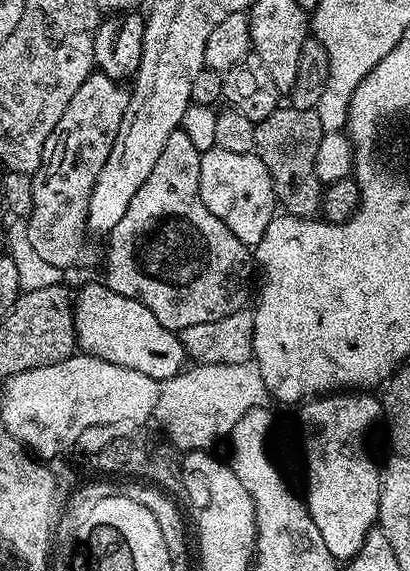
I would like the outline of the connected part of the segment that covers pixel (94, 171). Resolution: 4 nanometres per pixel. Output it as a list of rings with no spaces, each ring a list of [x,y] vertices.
[[[97,70],[90,73],[90,78],[84,82],[76,94],[72,94],[72,102],[68,102],[68,110],[64,110],[64,118],[56,122],[56,130],[48,138],[46,154],[38,171],[33,173],[32,210],[28,217],[28,235],[32,247],[41,258],[63,270],[69,270],[82,256],[86,248],[86,215],[88,202],[98,181],[104,162],[108,162],[108,154],[116,142],[116,134],[120,130],[120,122],[124,110],[128,110],[130,93],[119,81],[108,78]]]

